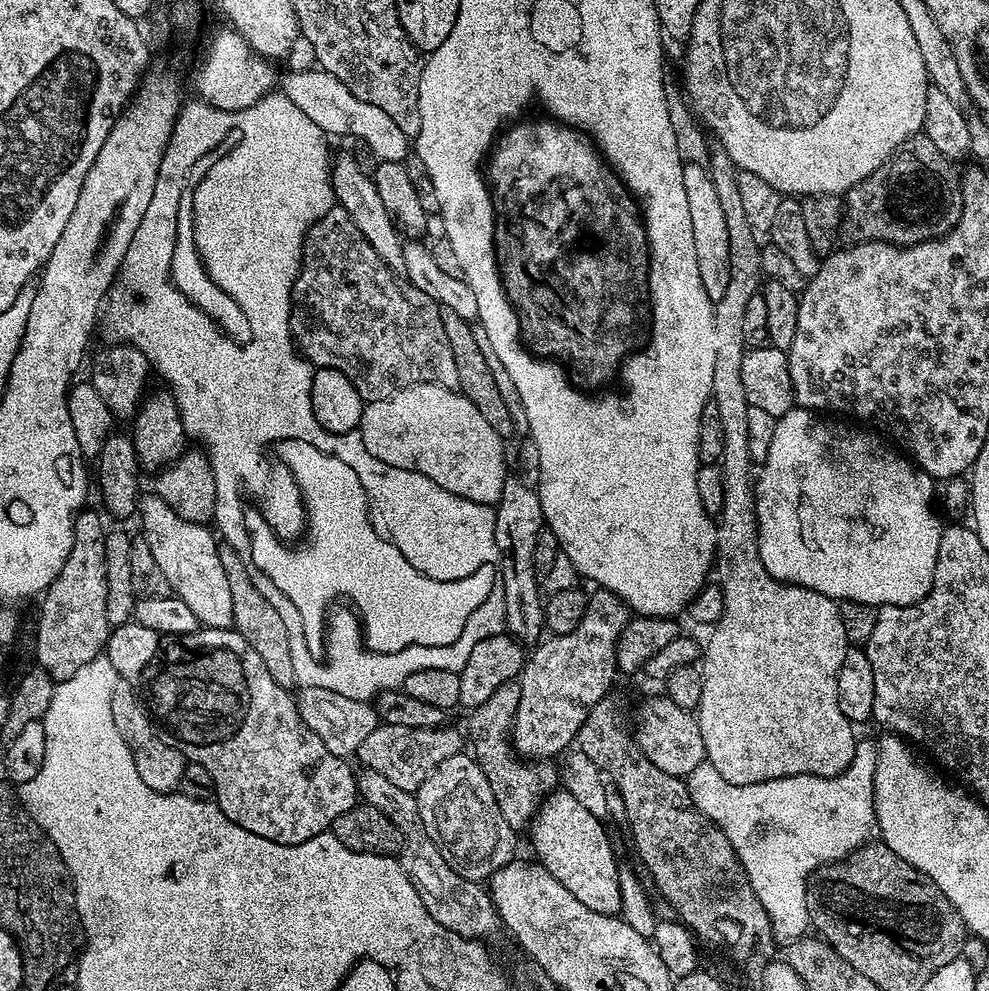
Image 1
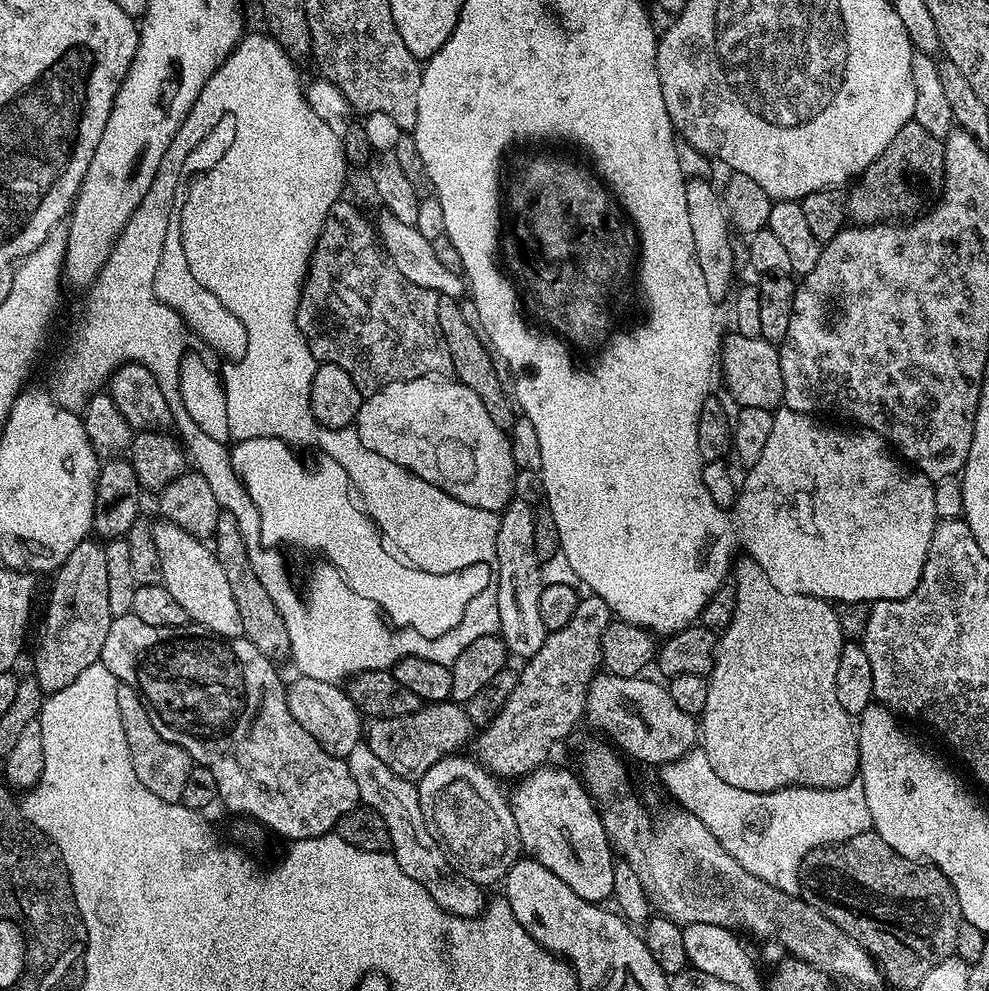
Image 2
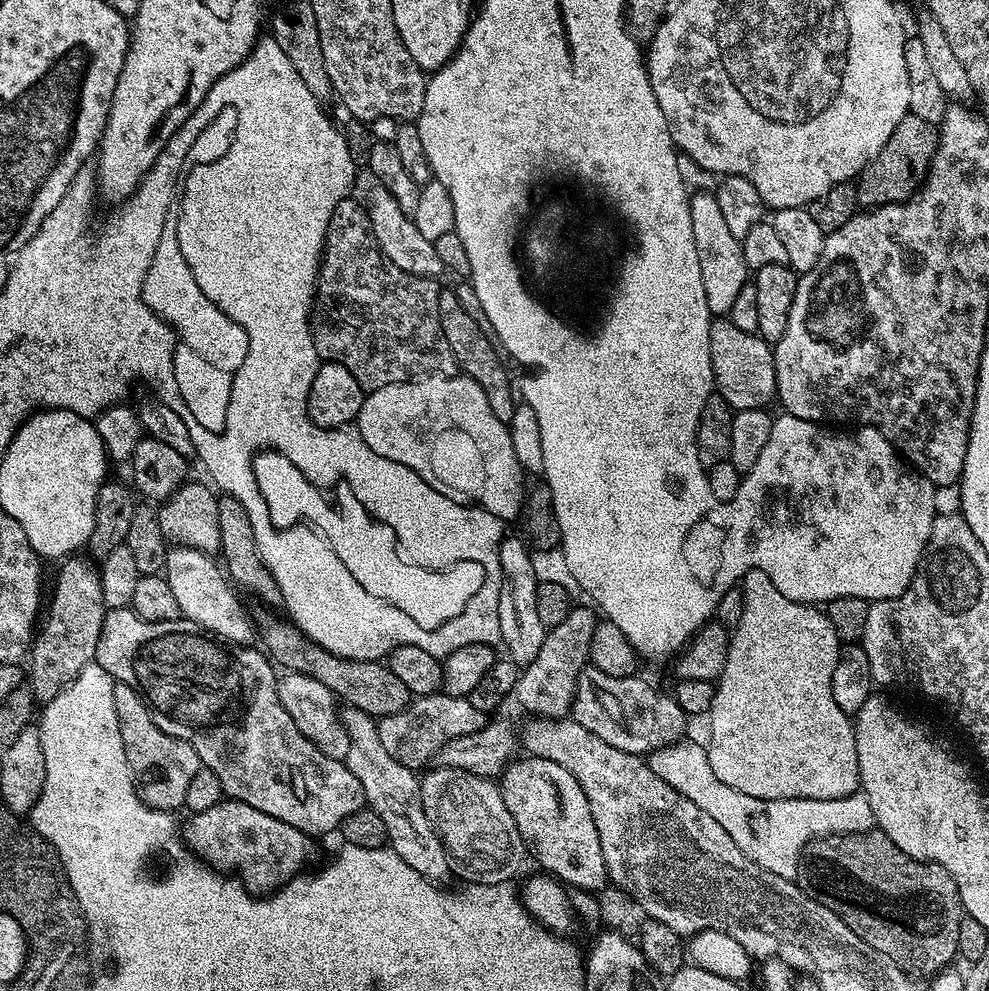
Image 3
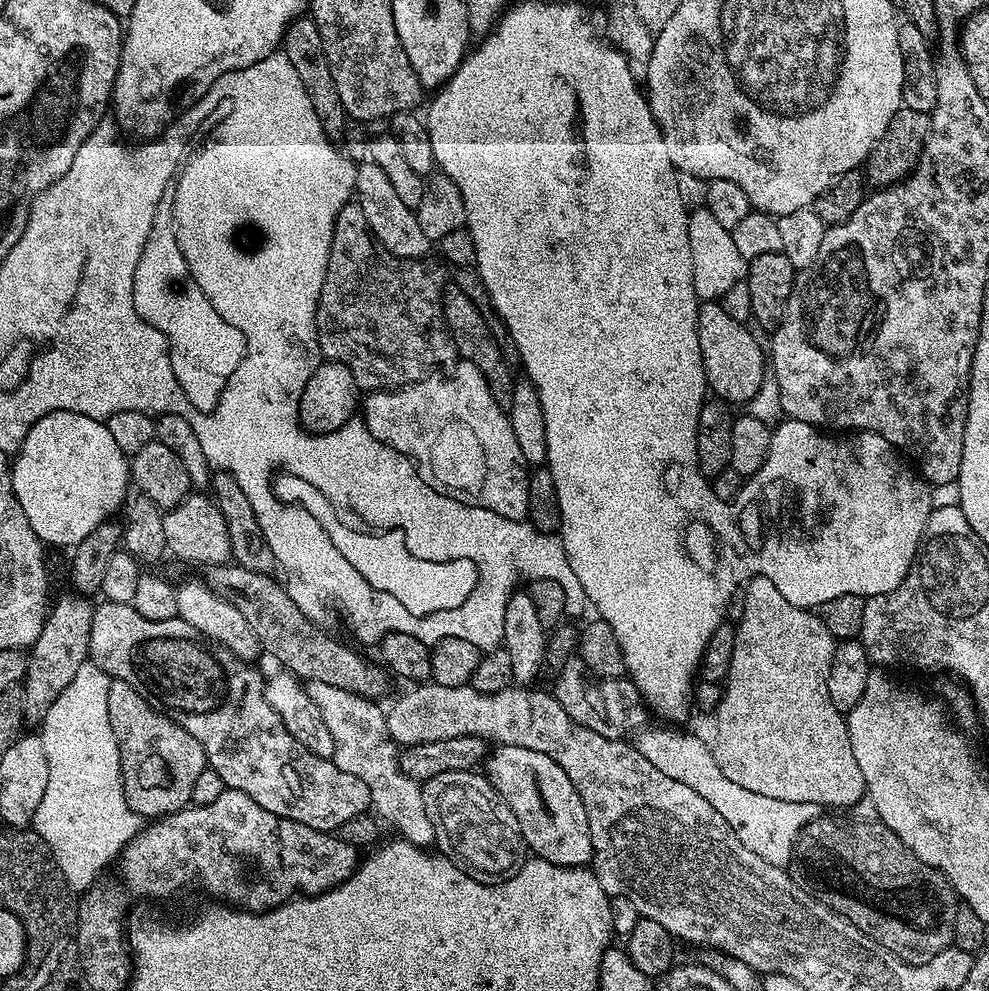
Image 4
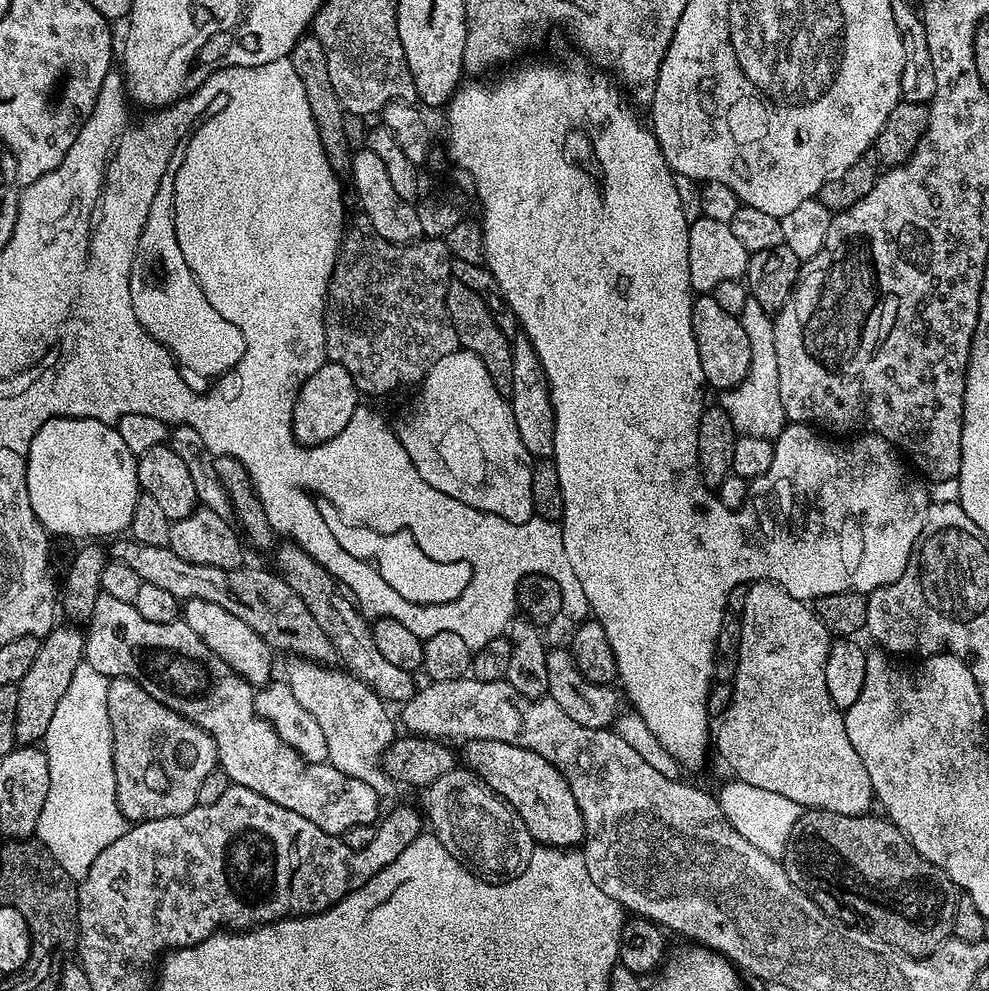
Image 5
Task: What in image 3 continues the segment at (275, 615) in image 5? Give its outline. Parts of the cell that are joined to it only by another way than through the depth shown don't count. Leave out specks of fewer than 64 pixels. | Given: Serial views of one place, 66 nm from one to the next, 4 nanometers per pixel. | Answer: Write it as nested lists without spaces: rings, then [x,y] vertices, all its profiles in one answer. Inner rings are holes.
[[[284,618],[272,620],[265,626],[262,648],[281,669],[318,678],[318,682],[336,693],[347,707],[362,710],[373,718],[398,714],[398,710],[405,708],[414,698],[412,692],[406,690],[406,686],[394,674],[394,670],[388,668],[387,663],[329,656],[312,640],[305,640],[296,625]]]

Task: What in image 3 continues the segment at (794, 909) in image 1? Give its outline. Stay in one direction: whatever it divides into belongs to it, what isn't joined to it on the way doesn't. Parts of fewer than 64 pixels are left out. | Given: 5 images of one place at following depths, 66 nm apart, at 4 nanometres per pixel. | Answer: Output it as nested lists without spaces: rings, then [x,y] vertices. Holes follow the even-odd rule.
[[[688,738],[649,752],[646,759],[650,770],[654,770],[654,774],[658,774],[662,782],[678,790],[678,794],[690,798],[690,802],[694,802],[700,810],[706,810],[706,814],[710,814],[710,818],[714,818],[714,822],[718,822],[718,826],[722,826],[722,830],[730,834],[734,846],[738,846],[738,850],[742,850],[746,858],[762,866],[762,870],[778,874],[787,880],[795,881],[800,851],[810,841],[817,840],[820,836],[871,832],[876,822],[874,810],[870,810],[870,802],[862,790],[846,798],[829,800],[750,798],[750,794],[742,794],[734,790],[734,786],[718,782],[718,774],[714,774],[710,766],[707,747],[703,743],[691,744]]]

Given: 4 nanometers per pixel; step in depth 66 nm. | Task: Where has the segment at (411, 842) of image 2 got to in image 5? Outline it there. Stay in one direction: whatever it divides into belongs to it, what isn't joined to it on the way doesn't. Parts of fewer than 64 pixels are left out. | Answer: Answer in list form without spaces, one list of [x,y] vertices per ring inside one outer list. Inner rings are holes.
[[[292,658],[287,662],[289,664],[286,683],[290,686],[290,694],[294,694],[294,698],[298,698],[302,708],[309,711],[318,722],[323,736],[326,737],[327,763],[333,764],[338,770],[342,770],[342,774],[350,774],[350,778],[358,778],[362,782],[366,782],[366,786],[374,786],[374,790],[380,797],[388,798],[392,788],[394,789],[394,782],[384,770],[382,757],[384,751],[391,746],[392,741],[397,739],[398,736],[397,725],[394,720],[394,725],[392,725],[392,720],[388,717],[389,705],[381,700],[380,695],[373,688],[366,686],[347,670],[339,672],[339,667],[316,664],[313,660],[303,658]]]

